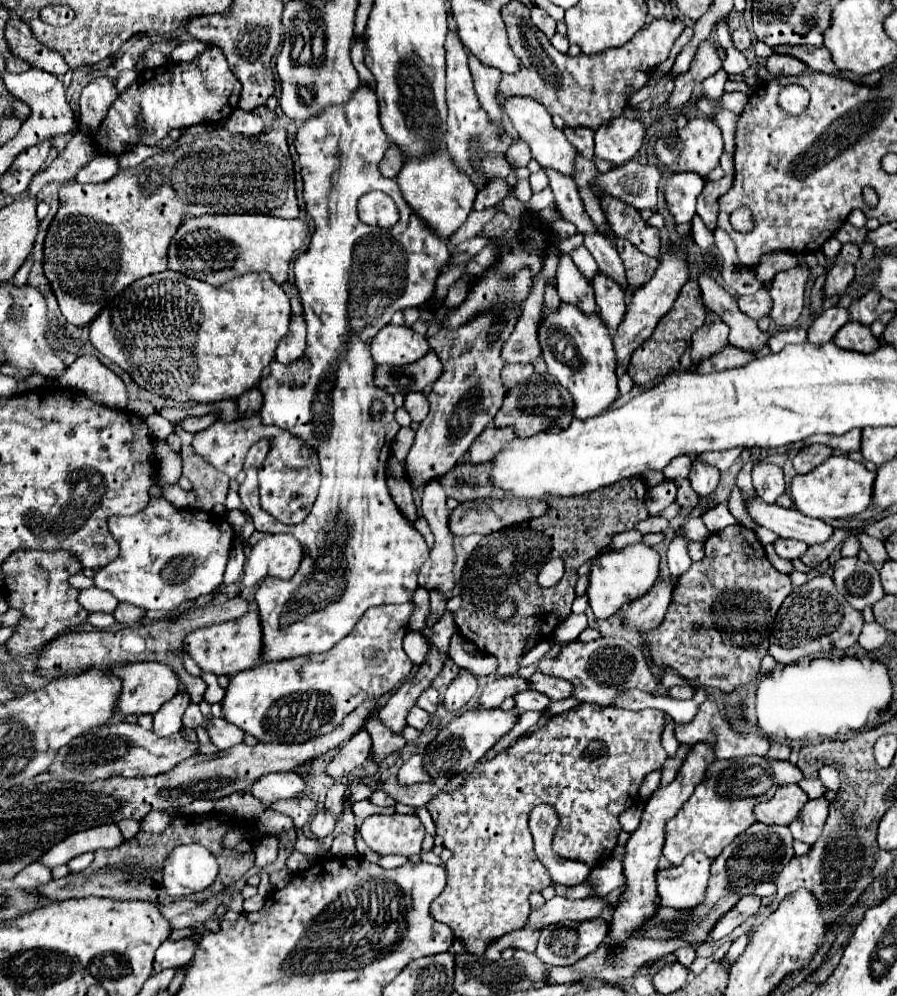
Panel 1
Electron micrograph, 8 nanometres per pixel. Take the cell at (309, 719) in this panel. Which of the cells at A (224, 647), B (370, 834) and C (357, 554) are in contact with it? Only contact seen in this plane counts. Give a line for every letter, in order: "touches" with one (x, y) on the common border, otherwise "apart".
A: touches (246, 669)
B: apart
C: touches (341, 638)

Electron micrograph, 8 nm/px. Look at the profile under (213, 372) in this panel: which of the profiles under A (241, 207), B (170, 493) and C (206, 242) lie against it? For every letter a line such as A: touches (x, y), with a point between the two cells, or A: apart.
A: touches (124, 289)
B: apart
C: touches (226, 281)

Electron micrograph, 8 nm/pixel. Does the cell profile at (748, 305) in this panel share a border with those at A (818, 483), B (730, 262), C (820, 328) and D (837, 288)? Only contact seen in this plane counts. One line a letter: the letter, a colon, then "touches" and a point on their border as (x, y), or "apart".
A: apart
B: touches (752, 293)
C: apart
D: apart

